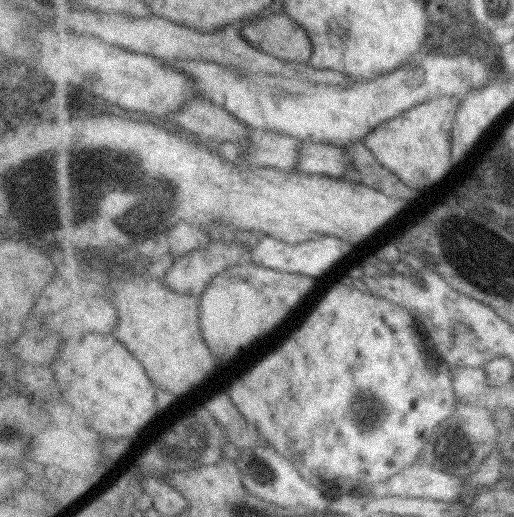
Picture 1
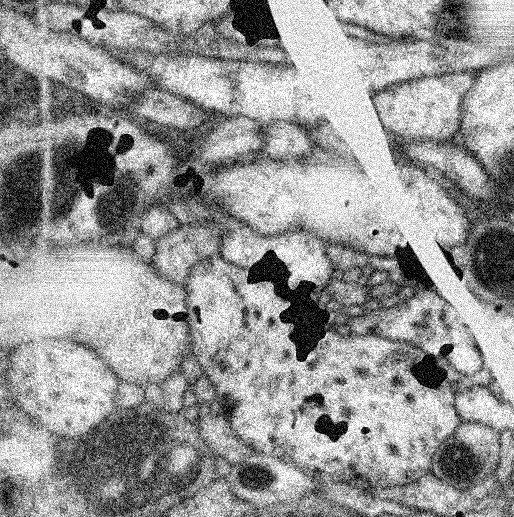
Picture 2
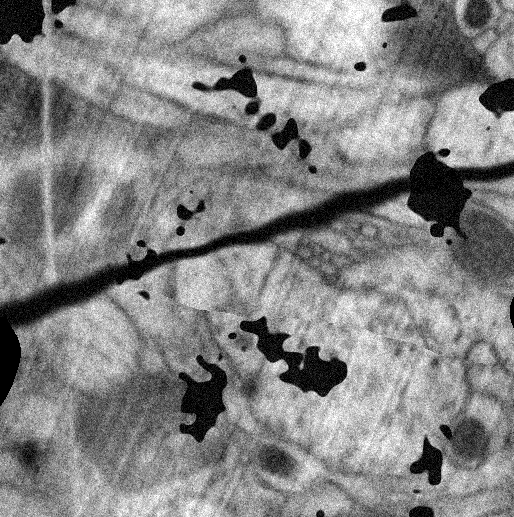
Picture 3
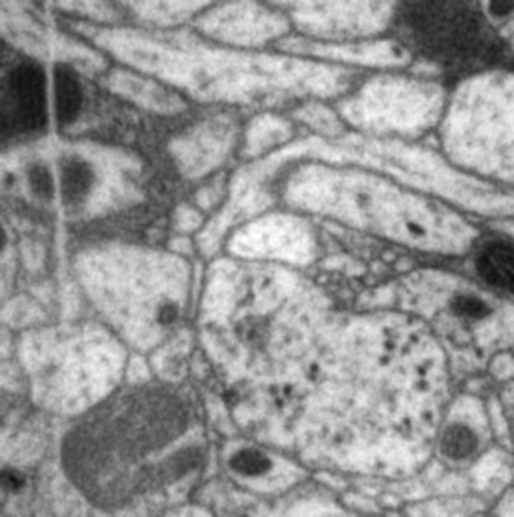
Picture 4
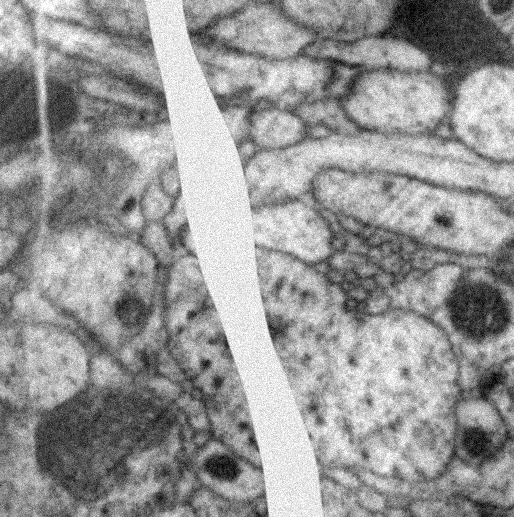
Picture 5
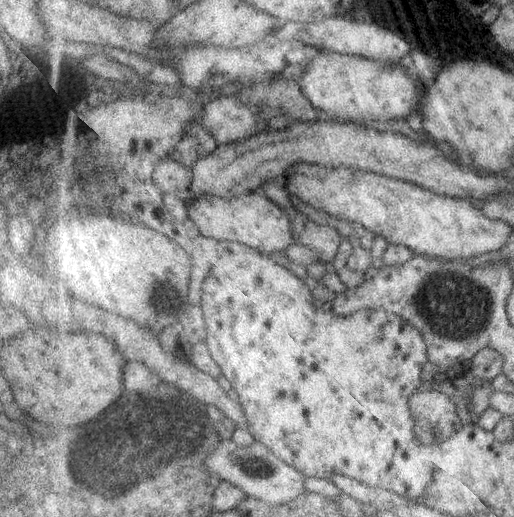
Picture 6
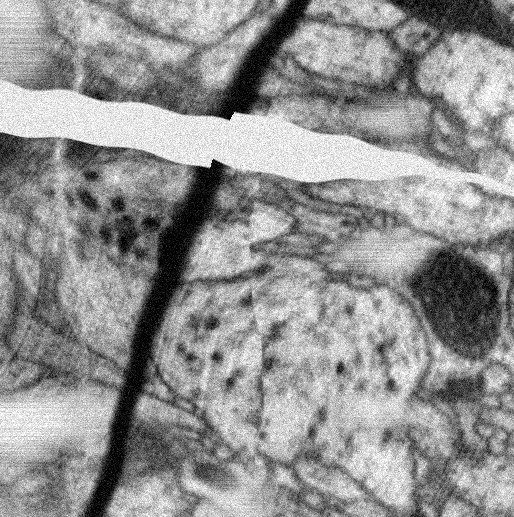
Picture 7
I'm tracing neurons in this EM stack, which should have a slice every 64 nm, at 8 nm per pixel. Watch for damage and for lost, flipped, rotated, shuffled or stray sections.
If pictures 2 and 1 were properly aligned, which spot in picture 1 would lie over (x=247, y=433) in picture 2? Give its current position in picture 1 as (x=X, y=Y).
(x=240, y=406)

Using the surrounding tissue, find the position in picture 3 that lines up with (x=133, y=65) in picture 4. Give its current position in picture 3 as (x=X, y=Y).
(x=130, y=80)

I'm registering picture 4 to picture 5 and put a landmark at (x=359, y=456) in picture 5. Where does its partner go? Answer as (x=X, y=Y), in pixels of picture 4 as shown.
(x=337, y=454)

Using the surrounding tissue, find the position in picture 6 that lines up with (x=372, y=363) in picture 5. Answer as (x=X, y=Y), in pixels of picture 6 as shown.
(x=343, y=362)

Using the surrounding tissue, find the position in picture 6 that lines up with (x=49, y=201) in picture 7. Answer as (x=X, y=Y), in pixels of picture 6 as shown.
(x=56, y=167)

